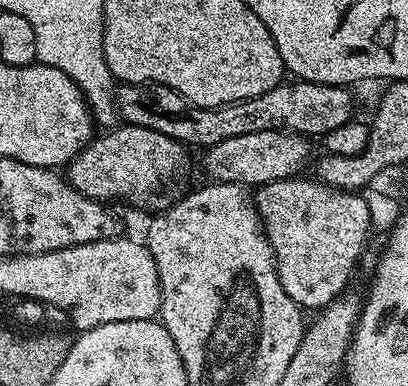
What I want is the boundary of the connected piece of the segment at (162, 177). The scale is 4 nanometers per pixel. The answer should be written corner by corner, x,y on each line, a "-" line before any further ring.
118,124
91,138
89,144
65,167
66,181
89,198
109,203
109,198
123,198
149,212
161,212
187,193
190,154
183,143
152,128

